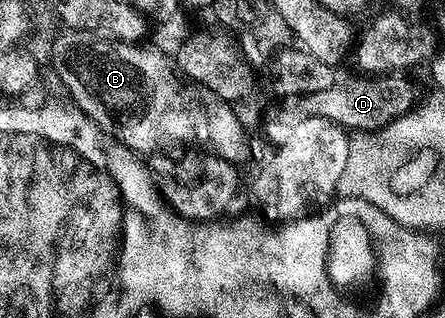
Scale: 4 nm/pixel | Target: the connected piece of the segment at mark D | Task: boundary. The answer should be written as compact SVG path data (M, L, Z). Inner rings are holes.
M358 76L336 80L328 89L317 90L304 96L304 114L331 119L351 131L371 131L391 123L416 104L415 87L409 80L399 79L403 77Z

